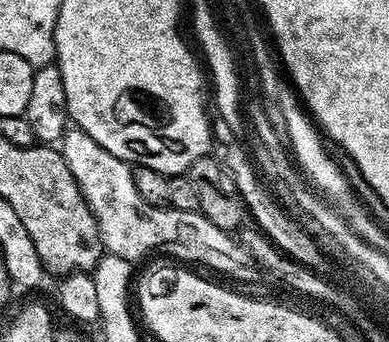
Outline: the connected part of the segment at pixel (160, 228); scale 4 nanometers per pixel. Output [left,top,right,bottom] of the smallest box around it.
[61,129,252,263]

